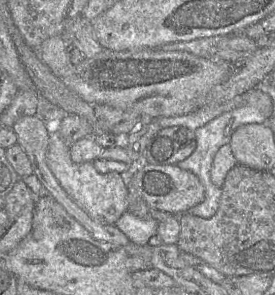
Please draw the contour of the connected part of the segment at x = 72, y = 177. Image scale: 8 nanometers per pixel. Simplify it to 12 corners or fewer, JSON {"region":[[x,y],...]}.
{"region":[[58,124],[46,163],[93,220],[115,225],[128,208],[127,176],[74,163]]}

